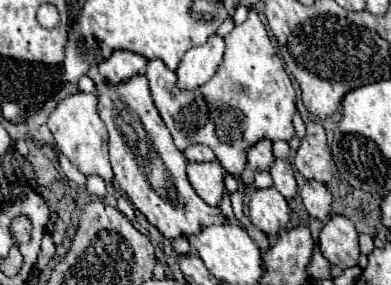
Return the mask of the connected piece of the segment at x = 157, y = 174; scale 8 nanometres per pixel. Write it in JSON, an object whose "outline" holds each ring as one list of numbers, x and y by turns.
{"outline":[[135,75,131,79,121,81,119,85,97,83,97,99,99,99,97,113,109,131,109,161,111,161,111,169,115,173,115,181,119,183,119,187,127,193,131,203,141,211,141,215,153,227,157,227,167,239,175,239,181,235,191,235,191,233,195,235,203,227,219,223,219,215,221,215,221,223,225,221,225,215,221,213,221,209,209,207,191,187,187,173,185,173,187,161,185,161,183,153,175,147,175,143,169,135,169,129,165,127,159,111,153,105,145,75]]}

